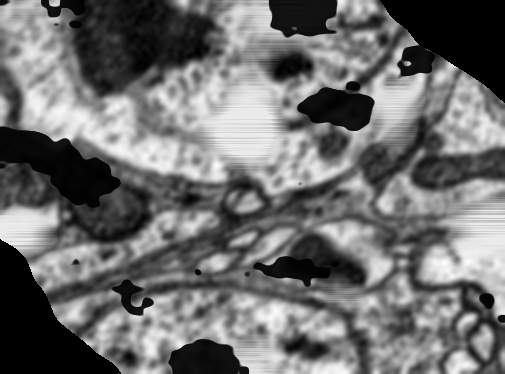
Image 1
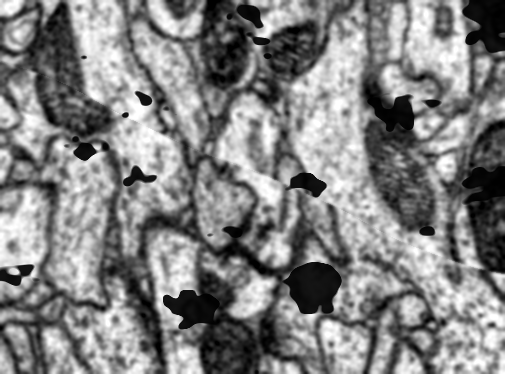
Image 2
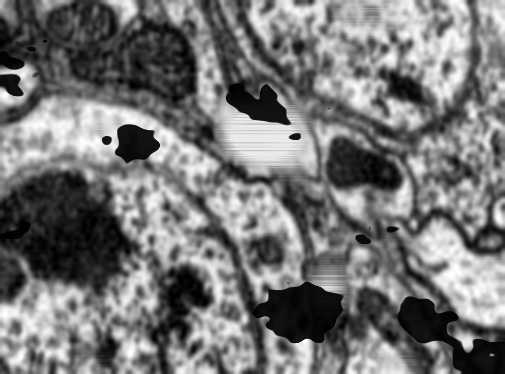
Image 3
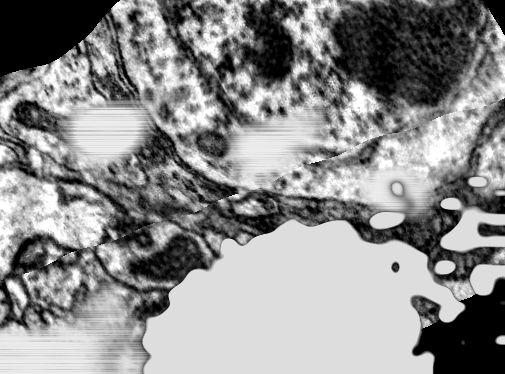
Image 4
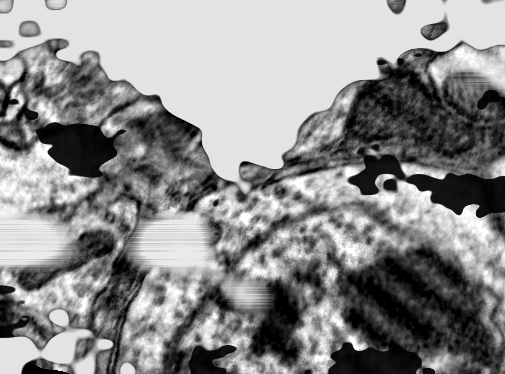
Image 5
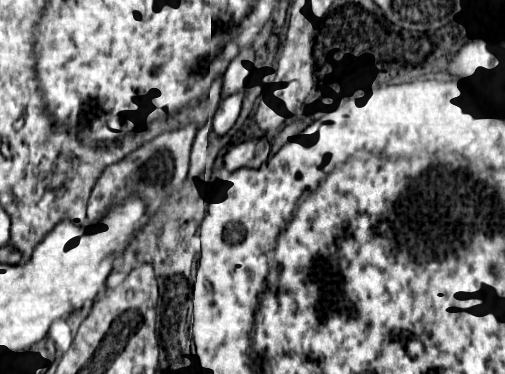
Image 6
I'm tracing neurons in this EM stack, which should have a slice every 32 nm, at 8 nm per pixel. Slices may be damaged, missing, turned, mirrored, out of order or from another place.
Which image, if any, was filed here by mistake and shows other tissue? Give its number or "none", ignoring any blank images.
2

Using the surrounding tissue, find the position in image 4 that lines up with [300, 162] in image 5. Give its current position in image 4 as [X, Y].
[302, 209]

